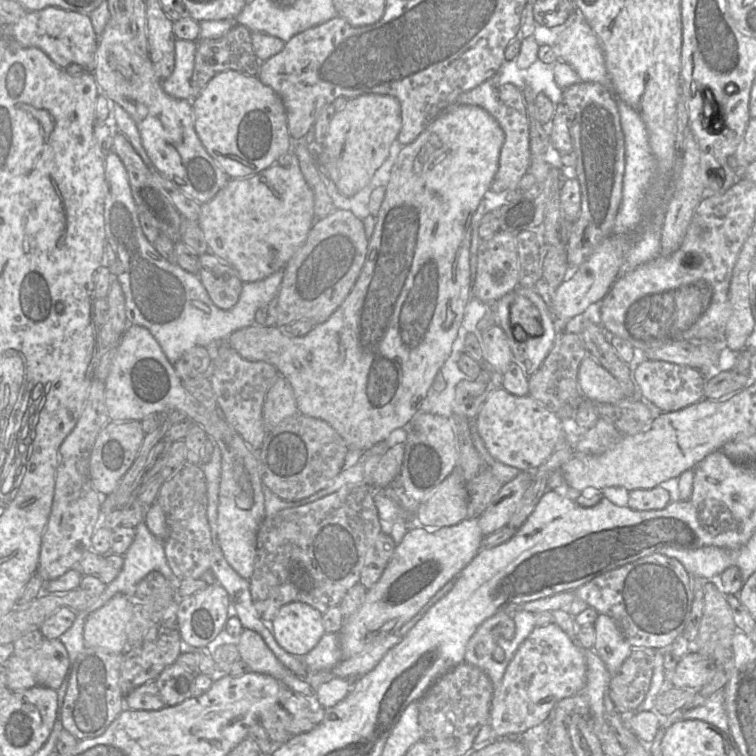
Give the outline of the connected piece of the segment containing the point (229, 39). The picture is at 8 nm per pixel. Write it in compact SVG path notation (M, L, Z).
M238 24L217 39L197 39L194 69L190 79L192 98L198 96L215 75L226 70L257 77L261 63L254 53L250 30L242 25Z

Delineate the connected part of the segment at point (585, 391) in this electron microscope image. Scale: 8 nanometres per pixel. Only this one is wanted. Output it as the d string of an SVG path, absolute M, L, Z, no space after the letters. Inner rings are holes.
M589 355L580 363L578 385L582 395L592 401L614 403L626 398L617 379Z

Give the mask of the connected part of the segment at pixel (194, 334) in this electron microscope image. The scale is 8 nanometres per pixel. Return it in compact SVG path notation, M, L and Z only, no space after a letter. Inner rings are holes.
M114 152L105 156L104 226L106 237L101 266L109 268L118 278L125 297L128 324L147 328L172 364L195 346L206 347L213 341L227 340L231 333L255 325L256 312L277 297L283 270L278 270L259 281L243 283L239 299L231 309L223 310L217 307L209 298L197 275L182 269L176 263L170 263L145 237L140 226L137 205L131 192L127 171Z

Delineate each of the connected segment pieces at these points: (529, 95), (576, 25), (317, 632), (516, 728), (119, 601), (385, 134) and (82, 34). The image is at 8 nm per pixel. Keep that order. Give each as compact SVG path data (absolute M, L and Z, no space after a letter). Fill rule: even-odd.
M516 58L505 60L493 77L498 77L500 83L511 83L520 89L527 105L533 104L536 96L541 93L555 105L562 103L563 90L554 80L553 63L544 63L537 59L529 68L520 69Z
M574 10L563 25L566 29L552 47L557 59L569 64L581 81L610 87L601 45L582 13Z
M302 602L282 606L271 621L270 630L277 643L296 657L309 653L325 634L322 613Z
M551 623L535 627L508 664L501 684L494 689L488 721L494 737L522 734L545 722L560 700L582 694L586 685L586 673L586 660L579 645L576 646L558 625Z
M116 594L89 614L83 631L86 648L123 654L128 649L127 633L132 612L132 601L124 594Z
M364 94L348 99L332 118L323 143L323 152L318 158L319 166L321 163L327 164L340 194L351 197L367 186L375 171L387 159L401 126L401 107L395 97Z
M46 7L27 11L18 21L6 27L13 41L24 47L42 50L59 67L77 64L91 73L94 71L100 35L95 33L88 15L59 7Z

